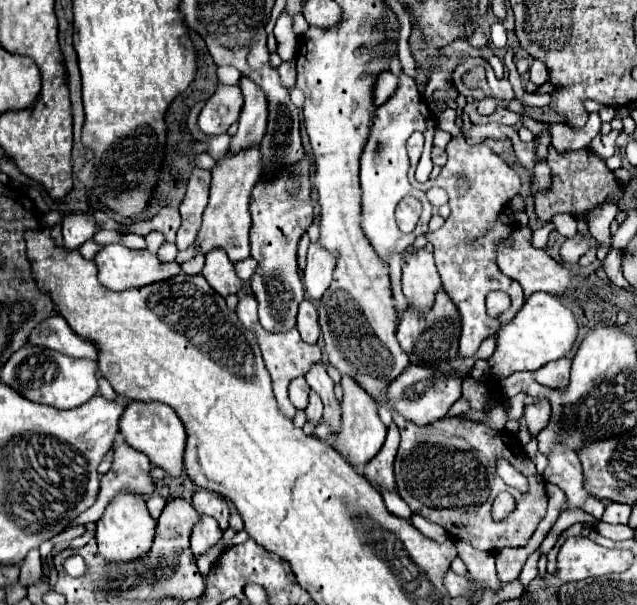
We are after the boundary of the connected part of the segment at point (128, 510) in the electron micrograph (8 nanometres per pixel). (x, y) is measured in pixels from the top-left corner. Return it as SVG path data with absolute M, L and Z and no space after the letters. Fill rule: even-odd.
M120 492L114 502L110 502L102 514L102 518L96 522L96 542L100 554L108 562L128 562L140 556L146 556L152 540L154 540L154 528L156 520L150 516L146 508L146 500L142 494L134 492Z

